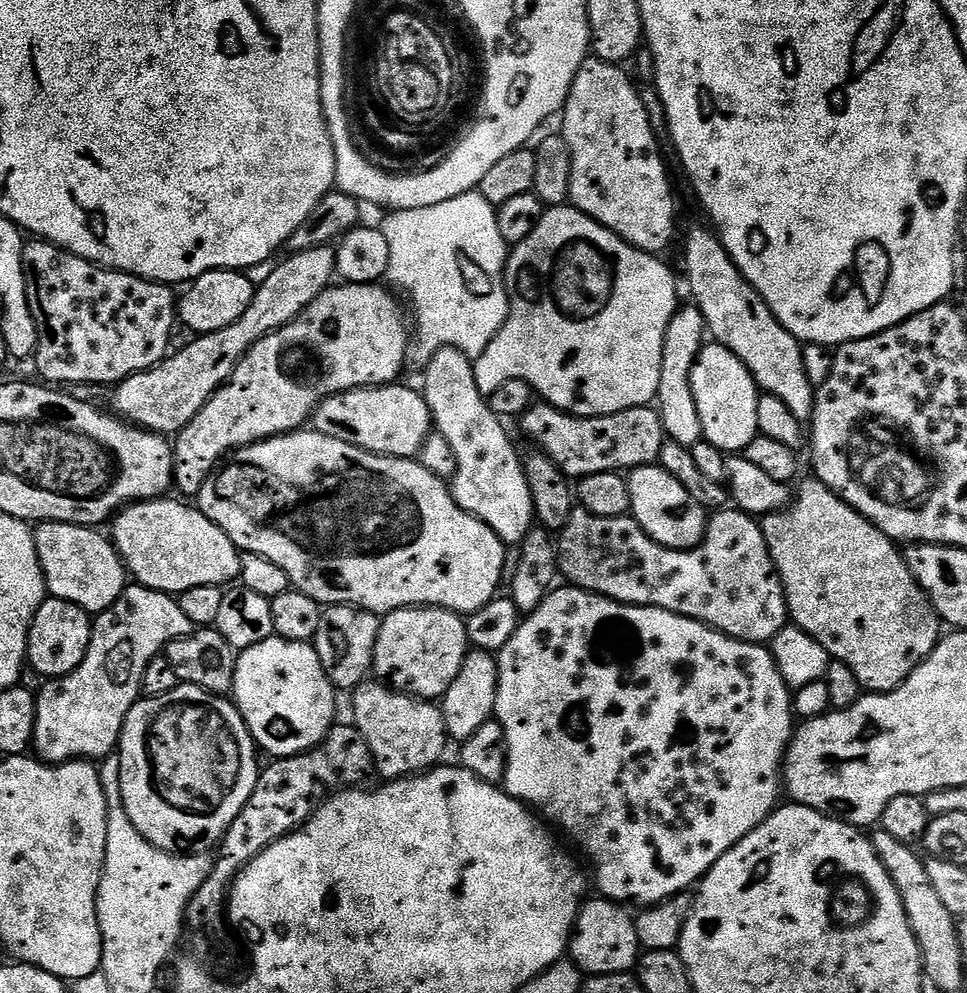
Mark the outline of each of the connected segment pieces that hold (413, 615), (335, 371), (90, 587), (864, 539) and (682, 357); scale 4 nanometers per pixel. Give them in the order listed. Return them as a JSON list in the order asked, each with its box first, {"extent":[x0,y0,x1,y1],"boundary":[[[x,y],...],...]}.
[{"extent":[372,606,469,702],"boundary":[[[431,606],[399,608],[387,613],[380,620],[378,638],[374,646],[372,672],[377,681],[393,688],[395,692],[406,692],[409,696],[436,702],[443,698],[446,690],[450,690],[450,682],[458,678],[458,670],[462,670],[462,662],[467,658],[469,651],[468,626],[461,613]]]},{"extent":[172,282,410,497],"boundary":[[[344,282],[339,286],[341,288],[329,286],[322,294],[318,294],[318,298],[314,298],[314,302],[310,302],[310,306],[306,306],[301,316],[254,342],[251,350],[238,362],[231,380],[227,380],[210,397],[206,406],[194,414],[192,421],[176,433],[172,450],[172,483],[175,491],[181,492],[181,497],[199,497],[200,487],[205,480],[233,450],[249,448],[259,440],[303,429],[326,398],[355,388],[375,388],[401,379],[400,371],[404,368],[408,348],[410,352],[410,320],[405,305],[400,305],[395,300],[397,297],[379,283]]]},{"extent":[34,520,130,614],"boundary":[[[50,520],[41,523],[34,535],[49,597],[70,602],[89,614],[105,612],[118,602],[130,577],[123,560],[116,553],[116,545],[105,533],[103,536],[92,526],[59,524]]]},{"extent":[762,478,942,694],"boundary":[[[809,478],[800,489],[797,487],[792,503],[783,512],[771,512],[769,516],[763,517],[762,527],[766,538],[766,546],[770,550],[776,572],[780,576],[780,581],[784,587],[784,596],[788,599],[788,614],[791,623],[795,627],[801,628],[806,634],[810,634],[810,638],[814,638],[814,642],[818,642],[818,646],[822,646],[828,651],[832,660],[846,662],[846,666],[850,666],[850,670],[854,670],[854,678],[858,678],[861,689],[872,694],[893,692],[899,684],[906,682],[910,673],[940,643],[942,639],[942,631],[940,632],[940,628],[942,629],[941,618],[937,614],[932,601],[928,599],[928,595],[918,586],[914,574],[910,574],[905,553],[901,551],[896,541],[886,534],[882,534],[882,530],[878,530],[878,526],[874,526],[866,517],[858,514],[858,510],[851,508],[842,497],[834,495],[821,480]]]},{"extent":[654,306,706,448],"boundary":[[[695,306],[687,307],[677,307],[670,318],[670,326],[666,330],[662,346],[662,374],[654,404],[662,418],[665,437],[687,448],[693,448],[704,435],[702,418],[698,418],[698,406],[692,393],[692,371],[694,362],[706,343],[706,325]]]}]

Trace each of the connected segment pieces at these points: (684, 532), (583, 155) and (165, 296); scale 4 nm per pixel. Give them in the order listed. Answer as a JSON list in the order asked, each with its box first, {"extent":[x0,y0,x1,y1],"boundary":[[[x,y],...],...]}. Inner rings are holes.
[{"extent":[627,466,709,550],"boundary":[[[659,466],[647,468],[633,468],[627,473],[630,502],[632,503],[631,515],[658,542],[667,548],[687,550],[697,548],[704,541],[704,531],[708,528],[709,517],[694,498],[690,498],[690,490],[678,482],[666,470]]]},{"extent":[562,58,676,254],"boundary":[[[589,58],[584,61],[584,65],[578,70],[578,74],[570,86],[568,100],[562,109],[562,117],[564,116],[562,135],[565,142],[570,146],[570,154],[572,155],[572,177],[570,178],[570,190],[568,194],[571,207],[577,208],[582,214],[590,217],[591,220],[597,220],[599,224],[609,228],[615,236],[622,238],[630,246],[634,246],[643,252],[660,254],[663,253],[663,248],[671,242],[672,235],[676,232],[676,200],[672,197],[672,184],[668,181],[668,168],[664,165],[663,158],[660,157],[662,155],[662,149],[656,143],[656,135],[648,117],[649,105],[647,103],[644,104],[639,90],[632,85],[631,78],[623,72],[624,70],[619,64],[611,64],[605,60]]]},{"extent":[20,238,178,386],"boundary":[[[32,238],[23,245],[20,261],[24,267],[24,277],[26,278],[26,294],[28,295],[28,306],[30,314],[37,324],[37,348],[35,350],[34,362],[40,371],[39,379],[52,386],[65,386],[74,383],[102,383],[115,386],[128,376],[133,376],[139,372],[145,372],[159,364],[165,356],[169,355],[170,347],[168,343],[172,340],[172,327],[178,324],[178,296],[169,285],[158,284],[155,280],[144,280],[140,276],[132,276],[128,272],[116,272],[113,268],[102,268],[98,264],[92,264],[89,260],[78,258],[70,254],[65,248],[59,248],[49,240]]]}]

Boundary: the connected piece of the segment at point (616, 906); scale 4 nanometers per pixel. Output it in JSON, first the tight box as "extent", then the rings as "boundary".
{"extent":[570,898,642,976],"boundary":[[[607,898],[595,899],[585,899],[576,915],[576,926],[572,929],[570,941],[571,963],[575,964],[581,973],[592,976],[619,976],[631,973],[642,955],[633,913],[628,913],[624,909],[627,907]]]}

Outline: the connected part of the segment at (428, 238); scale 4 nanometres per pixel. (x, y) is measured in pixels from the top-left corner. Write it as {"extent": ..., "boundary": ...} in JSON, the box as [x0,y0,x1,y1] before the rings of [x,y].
{"extent":[382,190,510,358],"boundary":[[[477,190],[458,194],[458,198],[450,198],[450,202],[438,202],[438,206],[422,206],[422,210],[398,210],[385,215],[382,231],[390,246],[386,280],[397,293],[405,292],[408,295],[407,303],[414,317],[414,348],[421,352],[421,357],[433,356],[443,348],[457,348],[469,358],[478,357],[486,346],[490,346],[490,342],[494,342],[498,330],[502,330],[508,317],[504,268],[508,265],[510,245],[498,231],[496,209],[497,205],[486,202],[486,198]]]}

